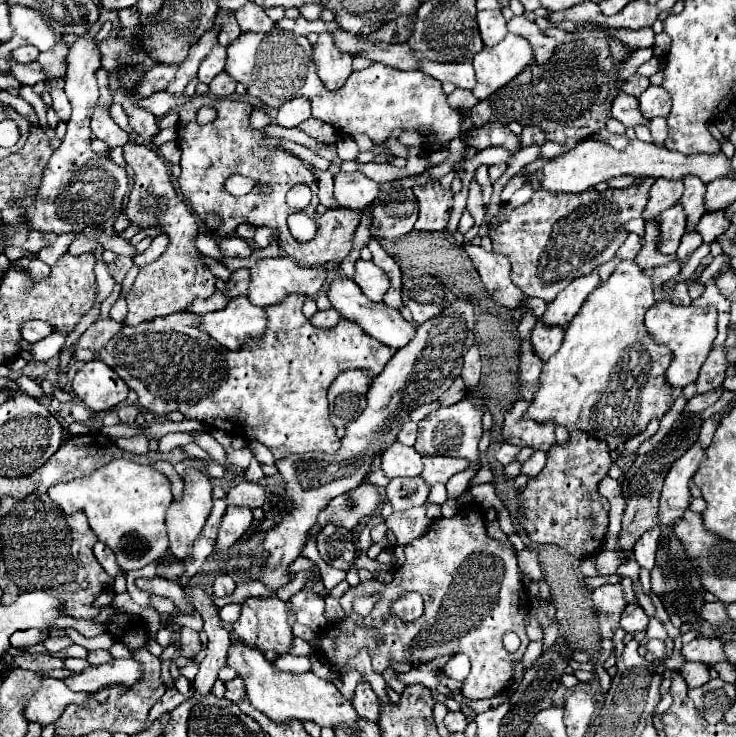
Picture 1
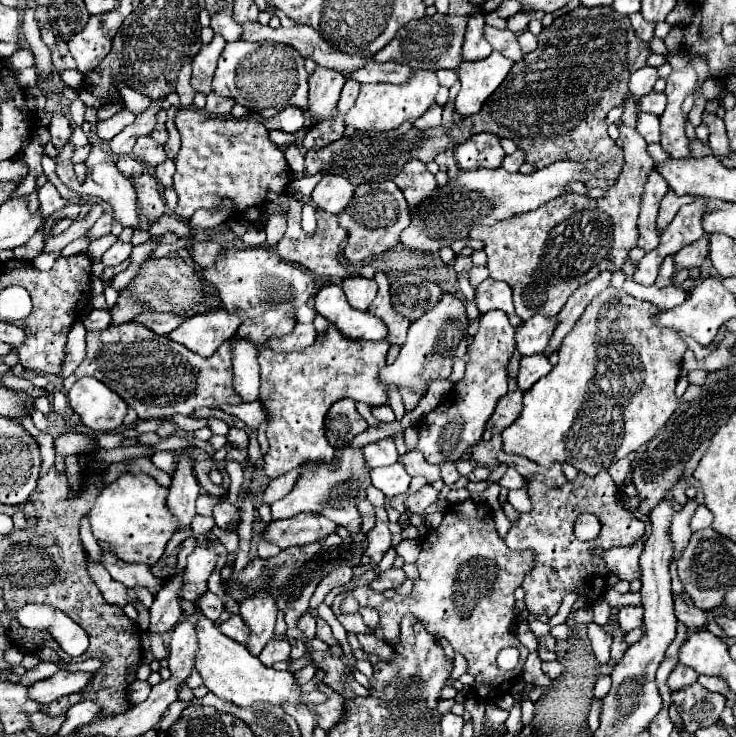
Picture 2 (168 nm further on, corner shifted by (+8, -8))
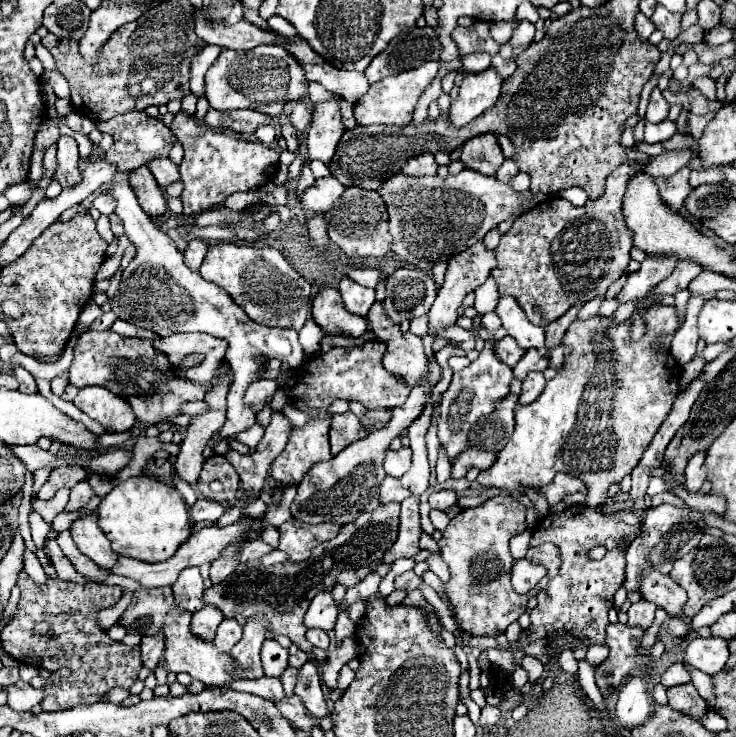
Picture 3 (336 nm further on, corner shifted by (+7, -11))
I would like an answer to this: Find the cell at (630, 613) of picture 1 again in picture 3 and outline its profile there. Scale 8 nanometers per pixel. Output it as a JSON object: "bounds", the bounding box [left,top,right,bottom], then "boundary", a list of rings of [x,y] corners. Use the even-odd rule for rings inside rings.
{"bounds":[628,598,656,628],"boundary":[[[642,598],[640,602],[632,604],[628,610],[628,626],[650,628],[650,624],[654,620],[654,612],[656,612],[656,604]]]}

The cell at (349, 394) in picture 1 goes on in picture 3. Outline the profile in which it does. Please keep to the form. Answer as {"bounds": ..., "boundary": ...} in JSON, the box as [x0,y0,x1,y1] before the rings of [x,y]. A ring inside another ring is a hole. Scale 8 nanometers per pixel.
{"bounds":[330,412,368,456],"boundary":[[[352,412],[334,414],[332,416],[332,426],[330,426],[332,454],[336,456],[336,452],[342,452],[348,444],[360,440],[364,434],[368,434],[368,432],[364,430],[360,420]]]}

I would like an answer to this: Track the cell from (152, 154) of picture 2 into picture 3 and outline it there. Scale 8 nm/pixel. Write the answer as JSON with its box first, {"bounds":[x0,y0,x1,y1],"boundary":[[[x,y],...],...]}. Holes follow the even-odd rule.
{"bounds":[148,158,180,188],"boundary":[[[156,158],[152,160],[152,164],[148,164],[148,168],[152,170],[154,178],[158,180],[158,184],[162,188],[170,186],[172,182],[178,182],[180,180],[180,174],[178,174],[178,166],[172,164],[168,158]]]}

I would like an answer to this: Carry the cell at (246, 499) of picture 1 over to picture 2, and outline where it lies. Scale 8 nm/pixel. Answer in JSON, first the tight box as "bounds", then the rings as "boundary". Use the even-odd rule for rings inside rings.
{"bounds":[213,501,237,529],"boundary":[[[221,501],[221,503],[213,509],[213,517],[217,519],[215,525],[217,525],[219,529],[227,529],[232,520],[235,519],[235,513],[237,513],[237,505],[230,504],[227,501]]]}

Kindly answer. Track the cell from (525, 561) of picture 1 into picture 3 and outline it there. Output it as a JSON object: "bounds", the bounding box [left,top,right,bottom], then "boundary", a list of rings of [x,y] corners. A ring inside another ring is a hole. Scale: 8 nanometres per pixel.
{"bounds":[518,506,638,650],"boundary":[[[570,506],[562,514],[546,514],[534,528],[532,546],[542,542],[552,542],[562,552],[562,568],[552,582],[538,592],[538,606],[530,612],[530,628],[522,630],[518,644],[528,646],[538,640],[554,640],[560,634],[570,634],[572,644],[568,650],[576,650],[578,646],[586,644],[604,644],[606,640],[606,626],[608,626],[608,610],[614,606],[614,594],[624,582],[624,552],[618,548],[618,540],[628,536],[626,542],[630,544],[638,530],[636,526],[628,526],[614,516],[602,514],[600,508],[590,506]],[[596,546],[606,548],[606,556],[596,562],[588,558],[588,552]]]}

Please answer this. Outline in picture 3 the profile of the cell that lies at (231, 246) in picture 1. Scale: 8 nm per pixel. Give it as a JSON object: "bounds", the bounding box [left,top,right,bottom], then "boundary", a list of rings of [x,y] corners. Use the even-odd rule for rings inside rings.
{"bounds":[184,238,208,272],"boundary":[[[198,238],[190,240],[188,246],[186,246],[186,250],[184,250],[184,264],[190,270],[196,272],[200,268],[200,264],[202,264],[206,252],[208,252],[208,244],[204,240],[198,240]]]}

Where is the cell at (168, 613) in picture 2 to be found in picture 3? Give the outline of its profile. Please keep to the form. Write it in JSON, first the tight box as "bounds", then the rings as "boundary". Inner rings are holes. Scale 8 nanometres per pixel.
{"bounds":[140,636,164,672],"boundary":[[[146,636],[146,638],[142,638],[140,652],[142,652],[144,666],[150,668],[150,672],[154,672],[156,666],[160,664],[160,660],[162,660],[162,654],[164,654],[162,636]]]}

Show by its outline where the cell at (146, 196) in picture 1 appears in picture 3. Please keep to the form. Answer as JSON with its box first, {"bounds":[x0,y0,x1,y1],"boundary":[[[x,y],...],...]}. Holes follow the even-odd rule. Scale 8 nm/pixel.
{"bounds":[128,166,166,218],"boundary":[[[140,166],[132,170],[128,176],[130,176],[130,186],[138,196],[142,210],[152,218],[162,216],[166,212],[166,198],[162,194],[162,188],[156,184],[156,178],[152,176],[150,168]]]}

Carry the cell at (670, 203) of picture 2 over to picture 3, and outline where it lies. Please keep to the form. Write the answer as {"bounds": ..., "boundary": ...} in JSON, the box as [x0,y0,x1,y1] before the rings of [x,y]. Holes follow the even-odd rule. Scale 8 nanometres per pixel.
{"bounds":[656,168,692,212],"boundary":[[[682,168],[674,176],[670,176],[670,178],[656,180],[656,184],[660,188],[662,200],[668,202],[674,212],[680,212],[682,210],[682,204],[684,204],[686,196],[692,192],[692,188],[688,184],[688,174],[690,174],[690,170],[688,168]]]}

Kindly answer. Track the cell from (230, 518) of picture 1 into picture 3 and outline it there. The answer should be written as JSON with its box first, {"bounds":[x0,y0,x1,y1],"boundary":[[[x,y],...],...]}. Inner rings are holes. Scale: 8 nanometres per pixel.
{"bounds":[172,568,204,612],"boundary":[[[186,568],[184,572],[180,572],[176,584],[172,586],[174,590],[174,600],[176,606],[188,610],[188,612],[196,612],[204,606],[202,602],[202,594],[204,594],[204,584],[202,584],[202,576],[200,570],[194,568]]]}

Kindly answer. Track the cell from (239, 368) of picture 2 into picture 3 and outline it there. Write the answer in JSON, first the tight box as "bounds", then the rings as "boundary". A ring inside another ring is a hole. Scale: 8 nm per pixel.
{"bounds":[110,182,306,438],"boundary":[[[128,182],[114,184],[110,194],[118,202],[116,214],[124,222],[126,236],[136,246],[136,258],[128,268],[124,268],[116,296],[110,300],[112,312],[120,320],[152,330],[162,338],[178,332],[206,332],[228,342],[226,360],[232,368],[234,380],[228,392],[228,414],[220,430],[220,438],[236,438],[236,434],[248,430],[256,422],[252,408],[246,406],[242,398],[246,388],[260,378],[260,368],[266,362],[264,356],[268,360],[278,358],[280,362],[288,362],[292,364],[292,368],[298,368],[306,360],[304,350],[298,342],[298,332],[256,324],[246,316],[246,312],[240,310],[238,304],[234,304],[228,292],[192,272],[184,264],[184,256],[176,248],[176,242],[160,228],[156,228],[152,218],[140,208],[136,194],[132,192]]]}

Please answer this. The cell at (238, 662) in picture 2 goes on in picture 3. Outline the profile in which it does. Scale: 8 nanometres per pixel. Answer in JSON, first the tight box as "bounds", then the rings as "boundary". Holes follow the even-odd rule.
{"bounds":[118,586,242,690],"boundary":[[[164,586],[164,588],[140,588],[132,594],[132,602],[130,606],[124,610],[124,614],[120,616],[118,624],[124,626],[128,630],[128,634],[132,632],[132,628],[140,634],[158,634],[164,632],[164,642],[166,642],[166,668],[168,672],[188,672],[192,678],[202,680],[206,686],[212,688],[220,688],[220,690],[228,690],[228,682],[236,680],[238,674],[242,672],[234,672],[234,676],[230,676],[224,666],[232,662],[232,658],[228,654],[222,654],[212,642],[204,642],[200,638],[196,638],[190,632],[190,620],[192,614],[178,608],[174,604],[174,596],[172,596],[172,588]]]}

